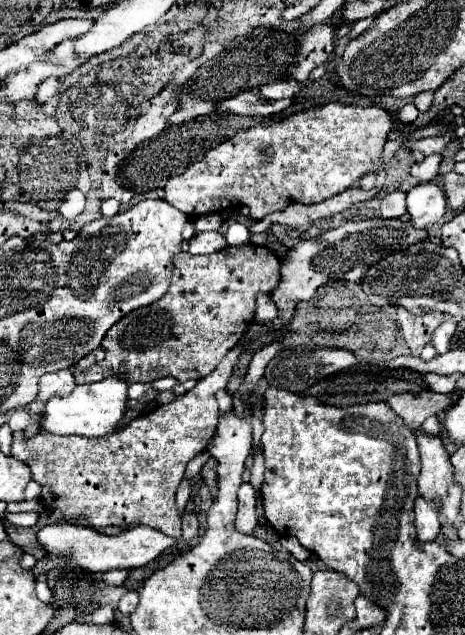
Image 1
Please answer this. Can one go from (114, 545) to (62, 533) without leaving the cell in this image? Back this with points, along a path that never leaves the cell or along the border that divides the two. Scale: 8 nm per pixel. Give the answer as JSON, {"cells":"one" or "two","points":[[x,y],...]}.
{"cells":"one","points":[[88,534]]}

